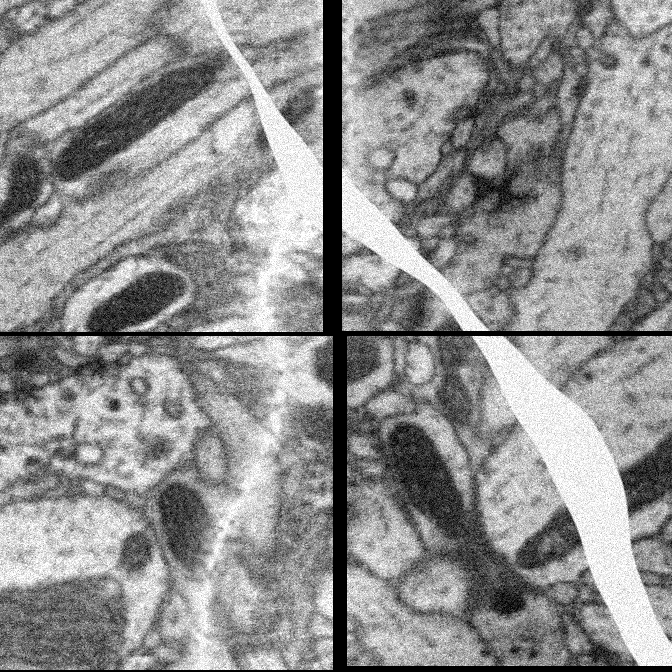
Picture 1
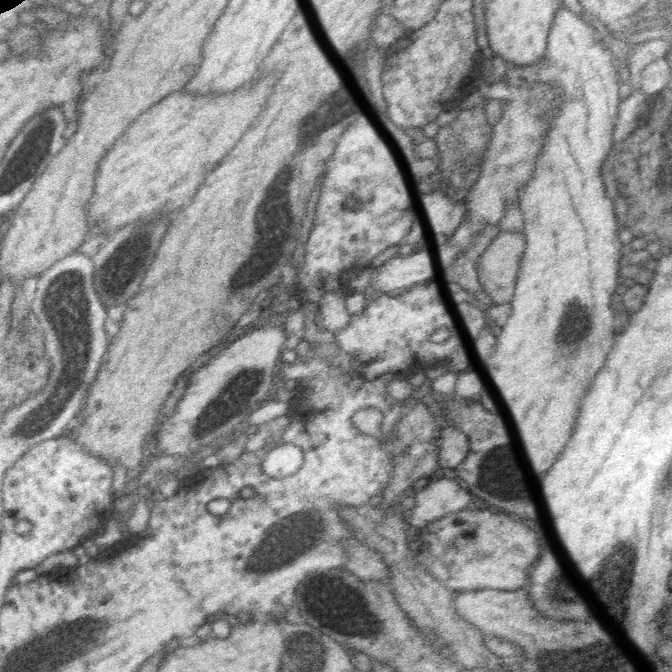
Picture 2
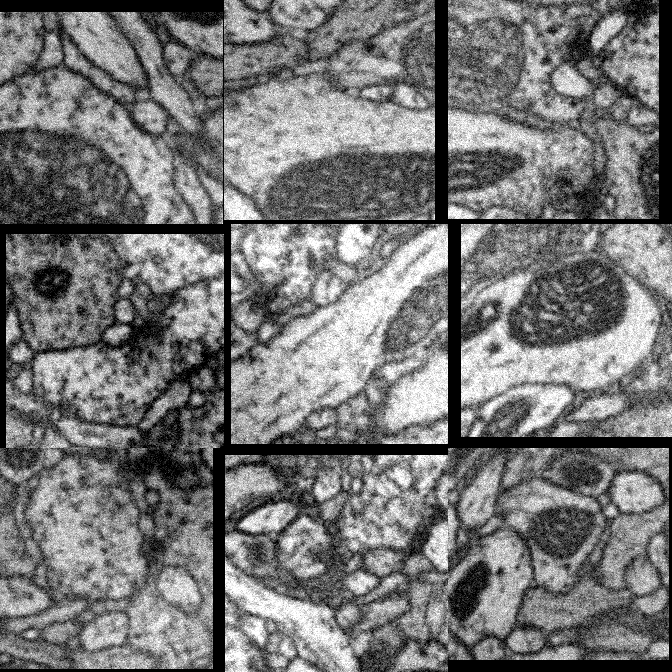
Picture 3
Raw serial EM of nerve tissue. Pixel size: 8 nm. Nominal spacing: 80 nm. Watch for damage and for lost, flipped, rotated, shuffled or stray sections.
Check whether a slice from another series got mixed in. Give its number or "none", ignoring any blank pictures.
3

